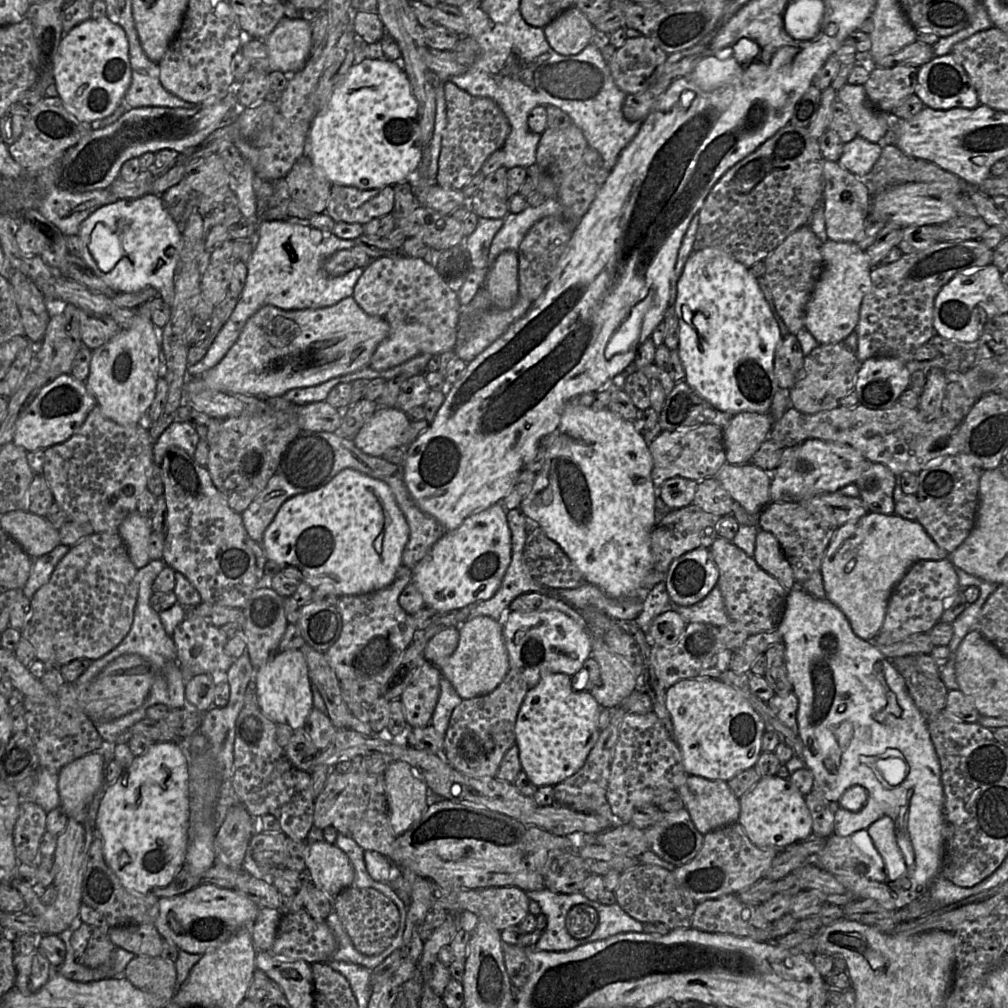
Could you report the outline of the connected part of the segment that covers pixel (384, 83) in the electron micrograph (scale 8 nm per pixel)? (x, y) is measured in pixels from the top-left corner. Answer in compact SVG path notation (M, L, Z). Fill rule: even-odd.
M365 58L360 63L353 64L345 78L333 90L325 111L316 114L311 122L308 132L308 143L305 142L305 155L308 155L315 167L320 169L332 185L338 184L351 186L361 190L379 189L385 186L394 186L397 183L407 181L421 164L423 159L423 149L419 145L418 126L418 104L411 92L411 85L406 73L399 62L391 60Z

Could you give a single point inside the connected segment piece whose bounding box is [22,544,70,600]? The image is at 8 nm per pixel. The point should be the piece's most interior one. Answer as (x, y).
(42, 567)

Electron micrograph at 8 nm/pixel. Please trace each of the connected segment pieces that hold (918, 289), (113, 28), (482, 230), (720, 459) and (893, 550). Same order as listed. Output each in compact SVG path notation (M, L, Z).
M981 239L947 240L947 241L939 241L922 251L903 254L903 256L895 262L889 264L879 264L873 267L871 270L871 287L868 293L863 298L860 308L859 321L855 330L858 335L858 350L856 352L856 355L859 361L863 362L869 358L877 357L877 356L894 357L904 362L910 362L914 360L914 354L917 351L917 349L920 348L925 343L929 343L931 338L935 335L935 329L933 326L934 301L938 292L945 284L947 284L958 273L961 273L969 268L984 267L986 265L993 263L993 254L994 254L994 250L989 248Z
M107 16L89 18L63 35L54 58L53 83L65 109L79 121L90 124L111 115L123 102L131 77L129 43L119 23L112 22Z
M478 218L474 232L464 240L464 248L473 269L488 270L488 254L493 238L504 224L504 219Z
M701 424L691 429L679 431L662 431L648 446L653 459L651 478L654 488L659 490L662 484L674 477L682 477L699 482L708 477L714 477L726 463L723 429L714 424Z
M867 513L837 528L824 554L820 571L827 600L845 614L856 636L871 642L882 627L888 602L896 585L910 567L922 560L938 561L948 558L949 554L933 541L916 520L907 520L895 514Z

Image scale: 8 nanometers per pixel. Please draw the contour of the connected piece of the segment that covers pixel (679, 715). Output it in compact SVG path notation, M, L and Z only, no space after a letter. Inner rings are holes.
M710 677L680 680L667 690L666 707L688 775L728 782L756 765L765 724L750 702L731 686Z

